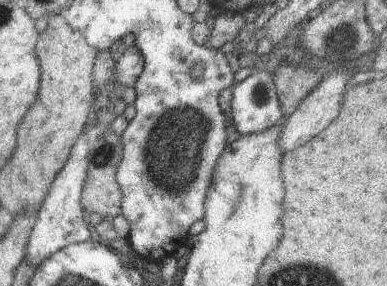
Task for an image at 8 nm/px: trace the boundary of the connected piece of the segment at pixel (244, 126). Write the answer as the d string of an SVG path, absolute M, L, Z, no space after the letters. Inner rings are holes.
M261 67L233 86L230 114L241 135L264 132L282 122L283 108L268 71Z

